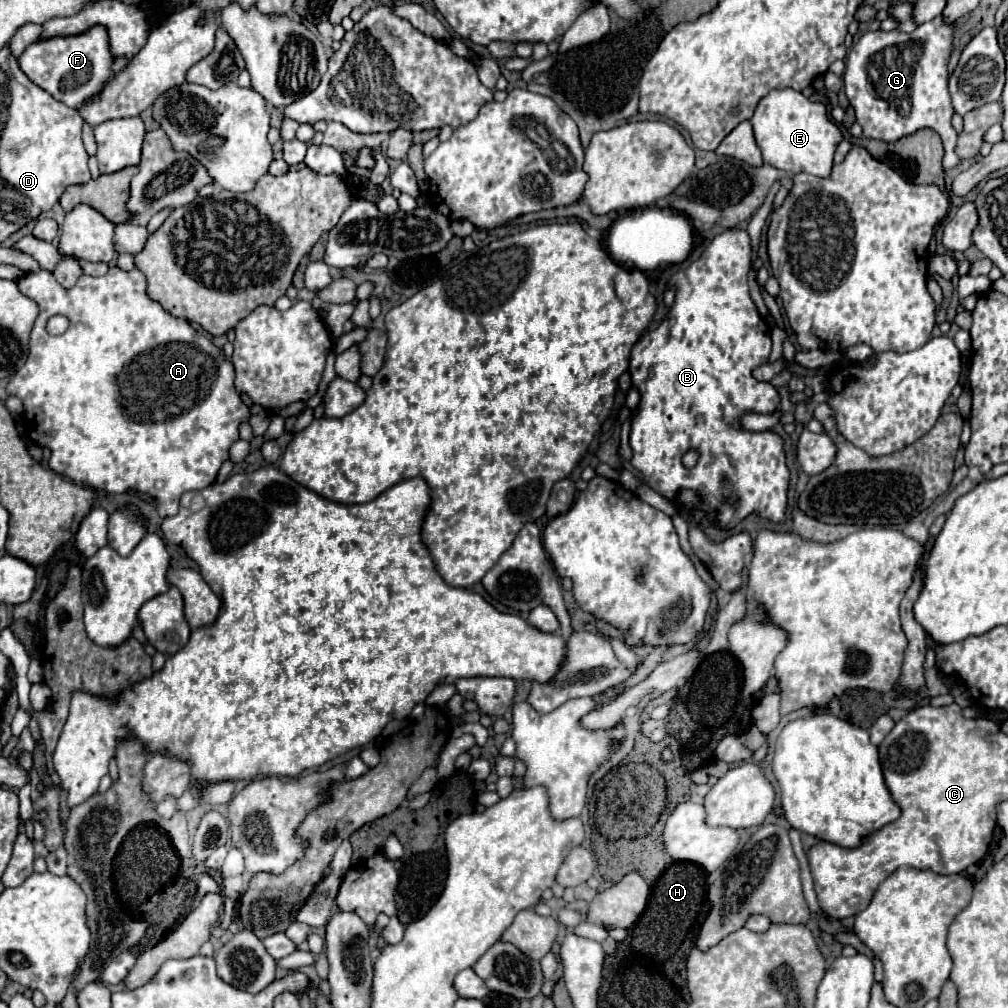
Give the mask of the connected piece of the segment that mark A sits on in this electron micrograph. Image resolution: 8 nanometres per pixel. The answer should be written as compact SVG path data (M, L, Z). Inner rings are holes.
M109 268L109 272L105 276L93 278L93 276L81 276L77 286L71 290L65 290L51 272L41 270L35 274L25 274L17 280L19 290L29 296L31 300L35 300L39 304L39 316L35 320L35 328L31 332L31 352L29 358L25 362L25 366L21 370L15 372L15 376L11 378L11 382L7 384L7 392L13 396L19 396L23 400L25 412L23 412L23 424L27 430L27 436L37 444L37 446L47 446L51 448L51 458L49 458L49 468L55 470L57 474L77 482L77 484L85 484L97 490L105 490L109 494L123 494L129 488L137 488L141 492L149 492L151 496L155 496L159 500L157 504L157 512L167 518L167 516L175 516L179 510L179 498L183 492L187 490L203 490L205 486L215 482L215 476L221 468L221 464L229 458L229 446L233 442L239 440L239 426L243 422L247 422L251 418L251 410L243 404L241 396L237 394L233 380L235 380L235 370L233 364L225 358L223 350L213 346L209 340L203 340L203 336L199 332L195 332L187 320L175 318L171 316L167 310L163 310L161 304L157 304L155 300L151 300L147 296L147 278L141 270L133 268L131 272L123 272L121 268ZM55 314L63 314L69 318L69 328L65 334L61 336L51 336L45 330L45 322L47 318L55 316Z

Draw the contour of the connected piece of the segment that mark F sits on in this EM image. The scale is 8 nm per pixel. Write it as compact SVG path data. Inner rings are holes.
M97 24L75 36L55 36L33 42L33 46L27 46L21 54L19 66L37 86L47 90L55 100L71 108L81 108L105 88L105 82L109 82L109 78L113 78L113 60L115 56L109 46L109 34L105 26Z

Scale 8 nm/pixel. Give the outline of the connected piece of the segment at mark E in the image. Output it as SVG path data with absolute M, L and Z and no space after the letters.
M785 88L771 90L755 108L751 118L757 146L761 148L763 162L777 166L785 172L807 172L815 176L829 176L833 166L835 144L843 138L835 122L829 120L827 110L819 102L809 102L801 92Z

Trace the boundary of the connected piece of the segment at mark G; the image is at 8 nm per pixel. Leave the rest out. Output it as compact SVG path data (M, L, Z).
M941 14L919 24L913 32L875 30L857 40L849 52L843 80L845 94L863 128L863 136L897 142L921 128L931 128L941 136L945 146L943 168L957 168L961 164L961 158L955 154L957 132L951 126L953 106L947 92L951 44L953 22L945 22Z

